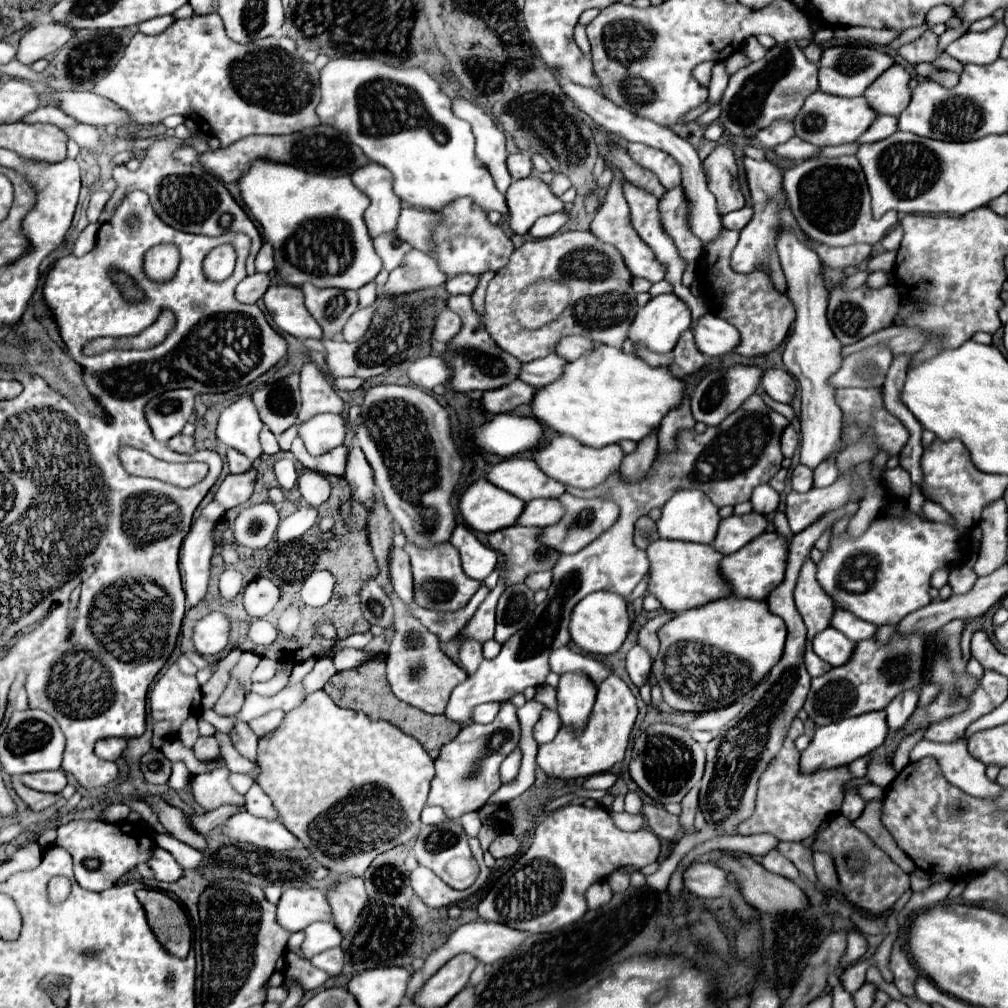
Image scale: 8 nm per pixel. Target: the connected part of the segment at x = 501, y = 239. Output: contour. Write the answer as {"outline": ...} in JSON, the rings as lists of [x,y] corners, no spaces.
{"outline":[[[455,200],[451,208],[443,208],[441,214],[445,220],[435,230],[435,258],[439,260],[439,268],[447,272],[447,276],[457,274],[483,274],[483,272],[499,272],[507,266],[509,256],[513,254],[513,242],[509,236],[495,224],[487,220],[487,214],[481,208],[475,208],[471,200]]]}

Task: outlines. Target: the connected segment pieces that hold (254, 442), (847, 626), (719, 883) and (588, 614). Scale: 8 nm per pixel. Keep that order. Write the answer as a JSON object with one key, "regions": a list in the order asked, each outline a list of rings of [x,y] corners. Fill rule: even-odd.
{"regions":[[[[239,398],[231,406],[227,406],[217,424],[217,438],[227,448],[233,448],[245,454],[249,460],[255,460],[261,454],[259,446],[259,430],[263,422],[251,402],[251,398]]],[[[835,608],[833,616],[831,616],[831,626],[839,632],[843,632],[849,640],[853,642],[859,642],[859,640],[865,640],[867,636],[875,634],[877,626],[857,618],[855,614],[851,614],[849,610],[843,610],[843,608]]],[[[693,862],[683,872],[683,884],[687,892],[699,898],[717,898],[727,890],[727,876],[715,864]]],[[[593,592],[585,596],[571,612],[571,622],[569,622],[569,634],[573,642],[591,654],[613,654],[615,650],[621,648],[623,640],[627,638],[629,632],[629,614],[627,614],[627,600],[615,592]]]]}

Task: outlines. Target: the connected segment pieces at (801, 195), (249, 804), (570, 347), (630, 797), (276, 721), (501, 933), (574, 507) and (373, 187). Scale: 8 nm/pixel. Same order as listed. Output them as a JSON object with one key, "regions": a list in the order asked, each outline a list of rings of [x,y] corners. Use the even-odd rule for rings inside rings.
{"regions":[[[[855,156],[839,158],[815,158],[797,164],[783,174],[783,188],[787,192],[793,216],[799,228],[815,242],[827,246],[849,244],[877,244],[891,228],[897,226],[897,212],[887,212],[875,220],[871,214],[871,196],[865,184],[861,164]]],[[[253,784],[249,788],[249,792],[245,794],[245,810],[255,814],[255,816],[267,816],[267,818],[277,816],[269,796],[265,796],[265,792],[257,784]]],[[[565,336],[555,344],[555,354],[561,356],[563,360],[575,360],[583,352],[591,350],[595,346],[593,340],[583,340],[581,336]]],[[[629,792],[629,794],[625,796],[625,812],[635,814],[635,816],[641,816],[641,808],[643,808],[643,800],[639,798],[639,794]]],[[[271,710],[269,714],[265,714],[265,716],[261,716],[261,718],[253,720],[253,722],[249,722],[249,726],[253,728],[253,732],[255,732],[257,736],[263,736],[265,732],[275,730],[275,728],[281,724],[283,716],[285,716],[283,710]]],[[[477,920],[477,922],[469,922],[469,924],[463,924],[459,926],[451,936],[449,940],[439,946],[437,950],[433,950],[433,954],[425,960],[425,964],[421,966],[421,970],[417,970],[413,976],[411,976],[411,982],[409,982],[409,988],[407,988],[407,1000],[423,986],[425,980],[429,980],[445,962],[449,962],[453,956],[461,954],[461,952],[467,952],[471,956],[475,956],[479,962],[483,964],[493,964],[495,960],[501,960],[501,958],[507,958],[523,940],[525,940],[525,932],[515,932],[513,928],[507,928],[503,924],[495,924],[495,922],[483,922],[483,920]]],[[[563,494],[559,496],[559,502],[563,504],[565,508],[565,514],[563,518],[553,524],[553,526],[547,526],[539,532],[539,542],[545,544],[547,548],[559,552],[559,554],[575,554],[579,550],[583,550],[587,544],[591,544],[601,532],[605,532],[607,528],[613,526],[613,522],[617,520],[619,516],[619,506],[611,500],[603,500],[603,498],[575,498],[571,494]]],[[[371,162],[367,164],[367,168],[359,168],[359,172],[353,172],[351,178],[353,184],[371,200],[369,208],[365,210],[365,224],[371,238],[395,232],[401,212],[401,200],[393,192],[391,172]]]]}

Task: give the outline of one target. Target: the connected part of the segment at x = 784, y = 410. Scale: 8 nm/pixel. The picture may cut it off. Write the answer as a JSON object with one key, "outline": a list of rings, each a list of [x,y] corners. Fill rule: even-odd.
{"outline":[[[761,388],[757,390],[761,396],[763,396],[763,400],[765,400],[765,404],[769,406],[769,408],[773,408],[775,412],[779,412],[779,414],[783,414],[789,422],[793,422],[793,420],[797,420],[797,414],[795,414],[795,410],[793,410],[793,406],[791,404],[781,404],[781,402],[775,402],[775,400],[771,400],[769,396],[765,396],[763,392],[761,392]]]}

